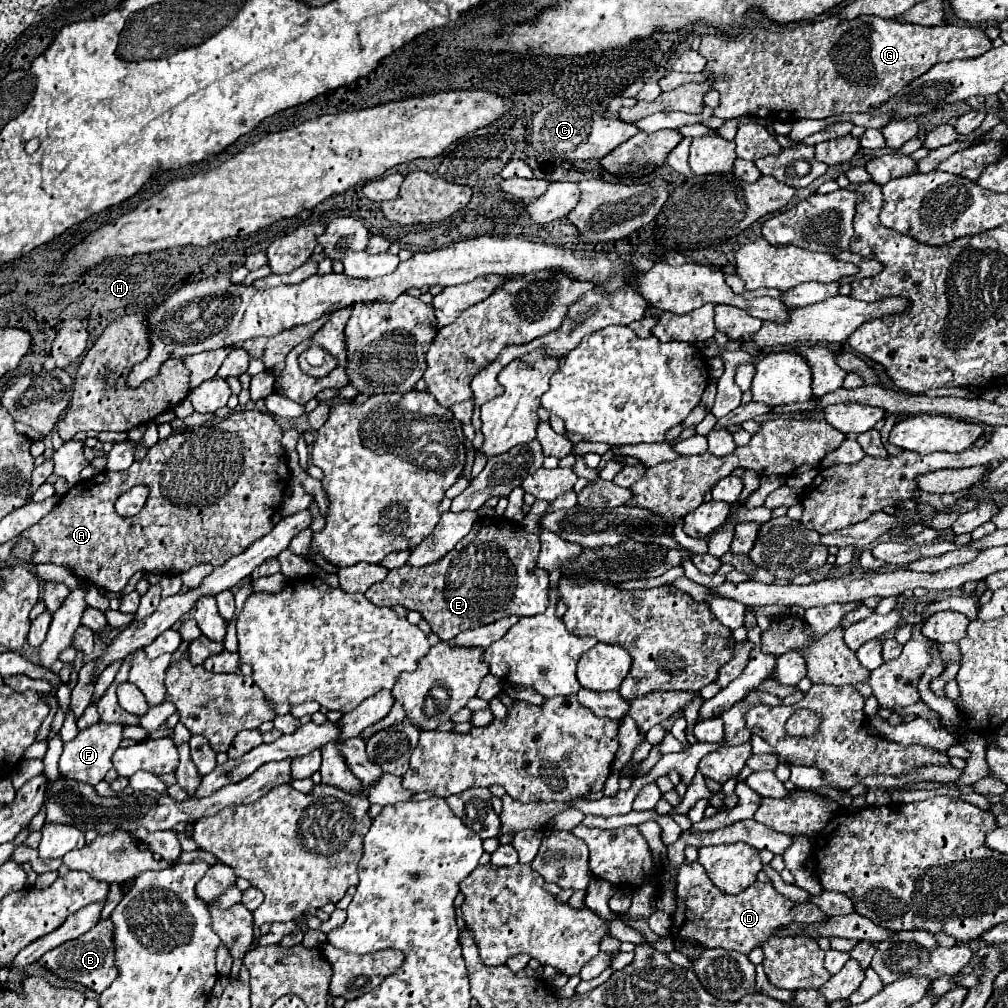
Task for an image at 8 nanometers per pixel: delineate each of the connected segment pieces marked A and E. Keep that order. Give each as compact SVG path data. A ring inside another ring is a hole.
M258 410L234 412L216 424L202 424L182 434L172 434L166 440L156 442L148 456L140 462L134 462L128 470L104 470L90 480L78 482L62 496L48 516L24 530L20 536L36 544L36 564L50 562L66 566L82 582L102 586L108 592L122 592L130 576L138 570L156 572L162 576L178 576L206 562L214 568L222 566L228 558L244 552L246 546L266 536L274 528L270 518L280 510L284 490L290 484L290 470L280 438L280 424L270 414ZM138 484L150 488L148 500L138 516L124 518L116 512L114 502L120 494Z
M478 520L446 558L424 568L410 564L394 568L382 582L366 590L366 598L378 606L400 604L418 610L432 626L432 632L446 642L464 630L486 626L510 614L542 614L548 606L550 580L546 570L536 568L538 552L538 536L526 532L520 524Z

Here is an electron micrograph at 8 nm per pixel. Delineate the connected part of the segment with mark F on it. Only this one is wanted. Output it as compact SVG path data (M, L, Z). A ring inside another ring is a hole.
M98 722L82 732L78 732L78 736L64 744L64 752L60 756L60 772L66 774L68 778L74 778L74 780L80 780L80 782L88 782L88 784L98 784L106 772L112 768L112 754L118 750L120 746L120 740L122 740L122 724L104 724L104 722Z

